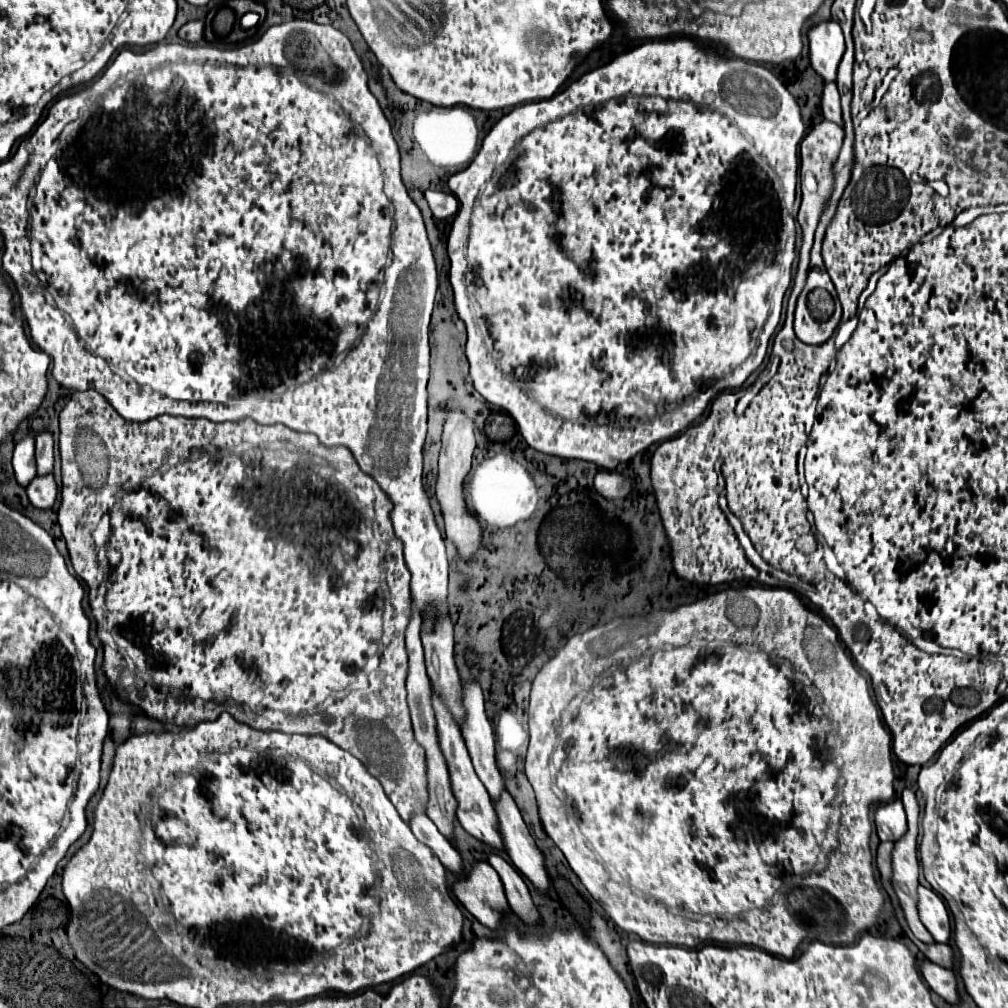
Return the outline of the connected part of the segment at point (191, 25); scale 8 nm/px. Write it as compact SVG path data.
M192 20L192 22L186 22L180 30L178 30L178 36L186 42L200 42L202 40L202 32L204 32L204 22L200 20Z

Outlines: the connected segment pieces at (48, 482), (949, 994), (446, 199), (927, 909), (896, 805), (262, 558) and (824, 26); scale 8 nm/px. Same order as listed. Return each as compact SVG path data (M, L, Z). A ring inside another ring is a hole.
M48 474L48 476L36 476L30 486L26 488L26 494L32 502L32 506L40 508L40 510L48 510L54 506L56 502L56 496L58 496L58 488L56 488L56 482L54 482L54 476Z
M930 960L922 962L922 976L928 982L928 986L942 996L948 1004L960 1004L960 994L958 994L958 984L956 984L956 974L948 968L942 968Z
M427 189L426 202L432 210L432 214L436 218L448 218L448 216L454 216L456 210L458 210L458 202L452 194L447 194L443 191Z
M920 886L918 888L918 912L922 924L928 928L928 932L934 936L936 942L948 944L950 942L950 916L942 902L942 898L930 890Z
M894 800L894 802L880 804L876 808L876 814L874 814L874 824L876 824L878 838L882 842L886 842L886 840L898 842L906 834L906 830L908 830L902 802Z
M84 390L84 392L74 392L70 402L60 412L60 456L62 456L62 504L58 510L58 524L60 524L64 540L68 544L72 566L74 566L76 574L90 588L88 602L90 602L92 614L98 624L98 628L96 628L98 638L104 646L102 670L104 670L112 690L116 690L116 688L126 690L126 686L124 686L124 666L126 664L124 664L124 658L116 652L116 644L118 644L118 648L130 656L136 670L150 674L152 680L158 684L158 688L170 688L170 690L158 690L158 692L152 690L152 694L146 694L144 688L148 688L148 686L134 680L136 688L128 690L126 700L134 706L140 706L148 718L154 718L162 724L194 726L204 720L216 720L220 716L220 712L228 710L238 722L244 722L248 726L252 726L252 722L254 722L254 728L258 728L258 730L298 732L298 734L312 734L312 736L320 734L326 740L334 742L336 746L348 750L364 766L368 766L368 772L376 780L380 780L384 792L388 794L388 798L392 800L400 818L406 824L410 824L412 814L426 814L426 802L428 802L428 780L426 780L426 794L424 794L424 756L426 754L424 754L424 748L414 738L408 702L406 702L408 654L404 648L404 632L406 632L406 626L412 616L410 608L411 573L404 562L403 544L394 536L394 530L392 530L392 522L390 522L392 502L382 492L382 488L358 468L358 463L346 447L327 448L320 443L314 434L296 432L284 428L280 424L262 426L250 418L240 420L240 422L224 422L224 424L214 424L204 418L176 418L176 416L156 416L154 420L148 420L148 422L128 422L110 406L110 402L102 394L98 394L96 390ZM208 486L252 486L252 494L248 494L248 498L240 498L240 494L236 494L236 498L224 498L224 506L222 506L220 498L212 498L212 490L208 490ZM371 495L376 496L374 502L369 500ZM236 502L252 502L252 510L256 510L256 524L248 524L248 506L236 506ZM106 512L110 512L110 532L112 532L108 548L116 550L120 554L120 558L112 566L110 576L106 580L106 596L104 598L106 598L108 614L104 616L104 610L100 608L100 606L104 606L104 598L98 596L98 592L100 592L100 570L98 570L98 562L96 562L98 548L94 546L92 530L98 526L100 518ZM258 524L316 524L318 534L296 534L294 552L292 550L272 550L270 544L274 546L274 540L268 540L268 534L264 534L264 530L258 528ZM106 620L108 620L108 630L114 634L116 644L112 644L112 640L108 638ZM379 644L382 644L380 666L376 672L370 672L370 676L367 676L368 659L375 654L380 654Z
M830 20L822 22L808 32L810 64L824 82L836 82L836 70L846 50L840 24Z

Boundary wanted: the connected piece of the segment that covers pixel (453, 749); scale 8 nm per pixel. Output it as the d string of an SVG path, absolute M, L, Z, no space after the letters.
M432 696L432 706L436 710L436 720L438 720L438 734L440 734L440 746L442 746L442 752L446 756L446 762L448 762L448 770L450 770L450 780L452 780L452 790L454 790L454 796L458 800L458 822L462 824L462 828L474 836L476 840L480 840L482 844L494 848L494 850L500 850L500 852L506 852L504 850L504 840L500 836L500 828L498 828L498 818L496 818L496 812L494 812L494 806L492 806L492 800L488 796L488 790L484 788L484 784L480 782L480 778L476 778L476 772L472 768L472 760L468 758L468 750L464 746L464 738L462 738L462 732L458 730L458 724L454 722L452 714L446 710L444 702L440 696Z

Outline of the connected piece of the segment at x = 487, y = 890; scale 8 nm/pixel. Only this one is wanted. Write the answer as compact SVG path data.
M476 862L472 872L456 882L454 894L464 908L490 930L498 930L504 916L510 914L502 880L488 862Z

